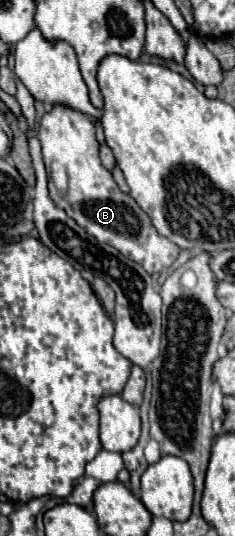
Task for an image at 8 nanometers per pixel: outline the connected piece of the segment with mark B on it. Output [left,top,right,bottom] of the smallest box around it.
[38,103,180,275]

